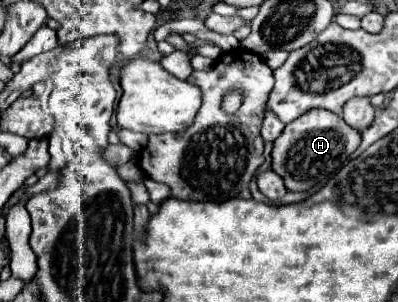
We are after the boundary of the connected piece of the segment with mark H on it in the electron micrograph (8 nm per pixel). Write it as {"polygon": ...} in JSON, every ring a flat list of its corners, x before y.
{"polygon":[[309,110,297,120,289,122,273,146,273,172,277,172,285,188,291,192,307,192,313,186,331,178,345,160,361,144,361,134,347,126,337,114,329,110]]}

